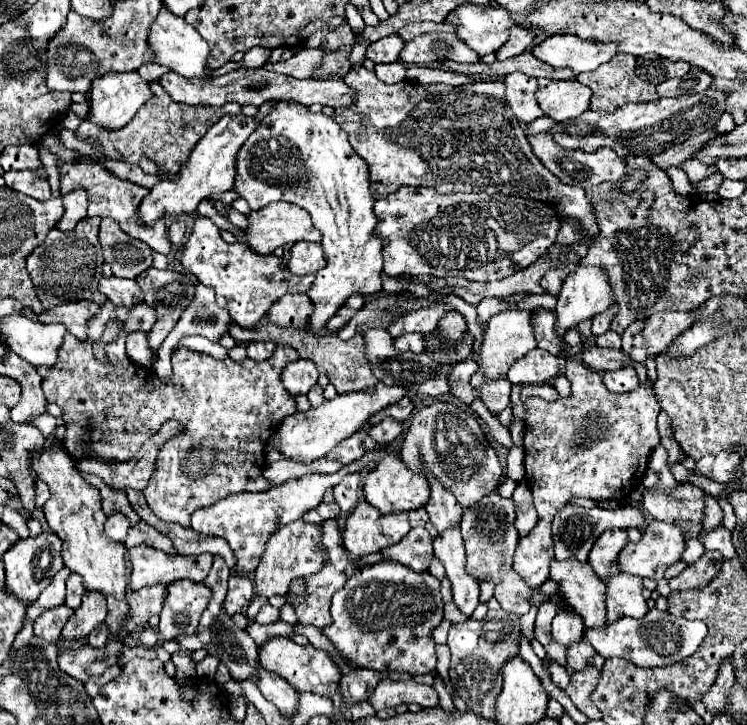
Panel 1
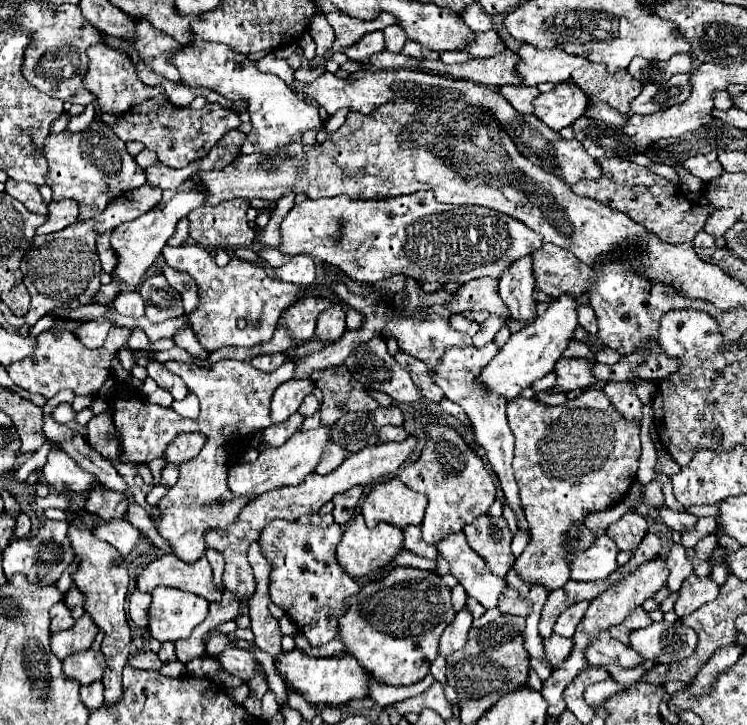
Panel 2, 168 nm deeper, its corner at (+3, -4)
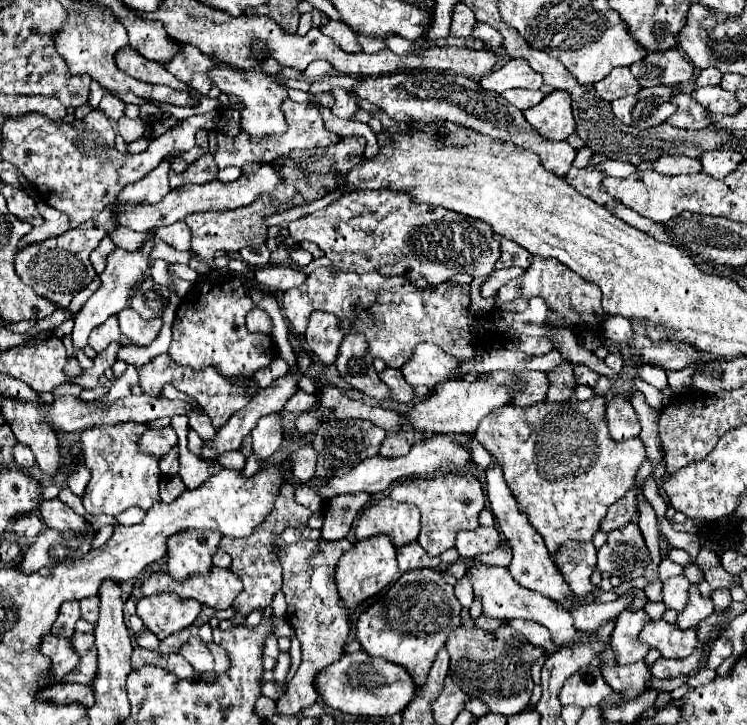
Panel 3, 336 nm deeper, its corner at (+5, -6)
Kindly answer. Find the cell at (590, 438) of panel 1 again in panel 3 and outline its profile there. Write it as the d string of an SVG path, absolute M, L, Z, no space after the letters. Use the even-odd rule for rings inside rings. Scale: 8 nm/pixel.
M592 397L588 401L540 403L532 407L506 405L482 419L482 425L478 425L474 435L504 467L504 479L518 501L520 511L542 535L552 559L554 553L558 553L558 547L566 541L592 541L608 507L624 497L624 493L632 487L634 475L646 457L640 437L632 437L630 441L614 441L610 437L604 397Z

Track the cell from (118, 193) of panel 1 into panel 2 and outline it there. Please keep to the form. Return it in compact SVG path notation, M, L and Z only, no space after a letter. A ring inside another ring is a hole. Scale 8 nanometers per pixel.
M94 119L90 127L78 133L50 133L44 141L42 151L48 159L46 185L52 189L52 199L74 199L80 205L78 219L90 219L92 215L98 215L100 211L104 211L112 195L140 187L140 183L146 181L146 171L126 151L124 141L114 135L112 127L98 119Z

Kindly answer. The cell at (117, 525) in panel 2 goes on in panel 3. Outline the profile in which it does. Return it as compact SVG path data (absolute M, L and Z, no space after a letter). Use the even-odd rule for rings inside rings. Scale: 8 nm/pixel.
M60 499L42 501L40 517L46 521L48 527L58 531L86 531L88 527L92 527L90 521L86 521L82 515L76 515Z

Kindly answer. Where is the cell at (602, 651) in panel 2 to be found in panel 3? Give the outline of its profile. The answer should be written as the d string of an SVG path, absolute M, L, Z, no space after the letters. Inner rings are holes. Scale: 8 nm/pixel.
M636 661L630 665L614 663L614 669L606 669L606 665L600 665L602 677L614 691L622 691L628 699L638 697L642 691L648 689L650 669L644 661Z

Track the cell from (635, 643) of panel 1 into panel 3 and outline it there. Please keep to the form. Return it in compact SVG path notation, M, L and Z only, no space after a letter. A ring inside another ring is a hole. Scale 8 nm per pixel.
M650 621L640 631L638 639L648 647L658 649L666 659L688 657L698 643L694 629L680 629L678 625L670 625L666 621Z

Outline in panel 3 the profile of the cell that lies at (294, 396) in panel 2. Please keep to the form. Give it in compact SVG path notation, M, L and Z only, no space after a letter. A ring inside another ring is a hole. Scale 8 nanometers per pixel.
M270 413L252 429L252 449L258 459L268 459L282 443L282 415Z

